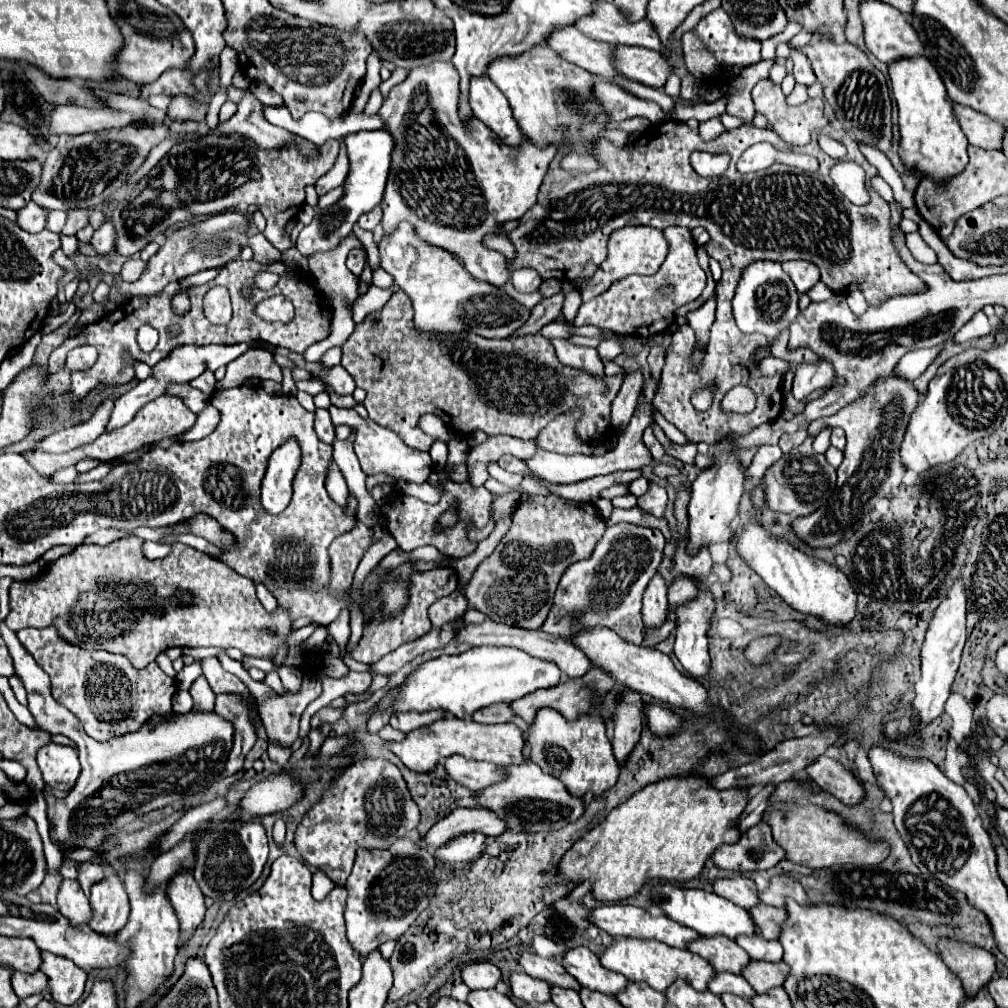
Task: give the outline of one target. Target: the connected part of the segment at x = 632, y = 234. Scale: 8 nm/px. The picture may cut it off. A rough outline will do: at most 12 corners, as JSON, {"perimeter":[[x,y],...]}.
{"perimeter":[[624,226],[608,258],[580,284],[582,302],[630,274],[656,274],[668,252],[662,230]]}

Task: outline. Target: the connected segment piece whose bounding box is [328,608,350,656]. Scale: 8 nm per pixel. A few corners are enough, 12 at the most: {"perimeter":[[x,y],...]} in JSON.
{"perimeter":[[344,608],[328,632],[338,642],[340,656],[344,654],[348,636],[350,608]]}

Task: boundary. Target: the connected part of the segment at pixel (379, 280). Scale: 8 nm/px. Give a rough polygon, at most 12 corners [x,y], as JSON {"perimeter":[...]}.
{"perimeter":[[382,268],[374,270],[374,286],[392,288],[394,280]]}

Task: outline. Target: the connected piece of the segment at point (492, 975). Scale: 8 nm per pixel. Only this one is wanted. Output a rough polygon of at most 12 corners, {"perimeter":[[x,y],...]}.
{"perimeter":[[490,962],[464,966],[462,980],[470,990],[490,990],[502,972]]}

